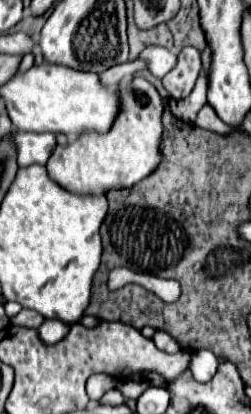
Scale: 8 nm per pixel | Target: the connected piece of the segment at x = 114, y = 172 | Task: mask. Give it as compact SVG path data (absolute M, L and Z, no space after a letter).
M132 77L118 85L120 115L106 135L80 135L68 145L56 145L46 167L48 175L68 191L76 193L106 193L112 187L132 187L136 181L150 175L160 163L162 137L162 97L144 77Z

